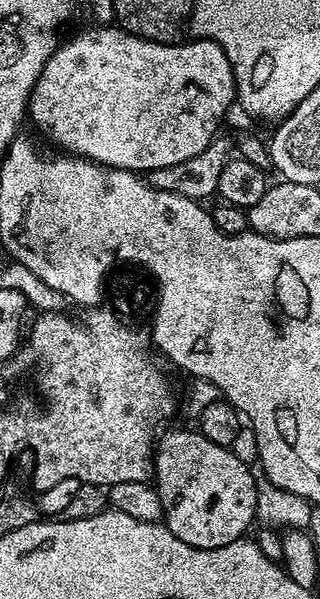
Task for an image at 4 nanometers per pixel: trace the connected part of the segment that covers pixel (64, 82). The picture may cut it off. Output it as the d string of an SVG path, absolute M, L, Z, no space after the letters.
M119 26L113 28L84 28L76 32L68 41L65 39L52 52L52 57L46 62L42 74L32 91L32 97L28 99L27 115L32 116L36 128L52 144L57 144L57 149L65 153L82 156L85 160L92 160L95 164L103 164L105 168L121 168L127 172L147 174L165 168L175 166L177 162L186 162L186 158L194 158L194 154L202 154L210 142L217 139L220 128L220 119L228 112L228 107L236 100L236 79L230 58L213 40L201 40L188 38L185 44L173 42L171 44L159 44L153 40L147 40L141 36L135 36L132 32L126 32Z

